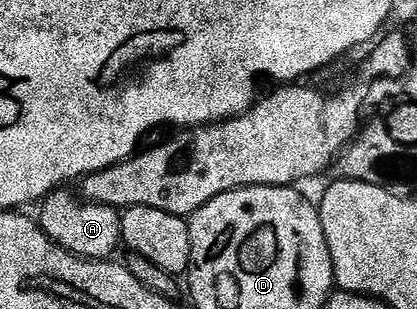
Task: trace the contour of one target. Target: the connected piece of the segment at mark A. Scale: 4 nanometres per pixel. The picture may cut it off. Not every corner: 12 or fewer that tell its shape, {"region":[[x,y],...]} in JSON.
{"region":[[61,187],[39,202],[40,230],[87,261],[121,248],[121,210]]}

